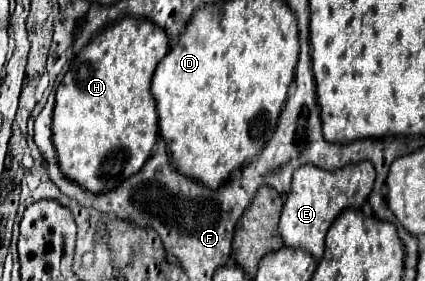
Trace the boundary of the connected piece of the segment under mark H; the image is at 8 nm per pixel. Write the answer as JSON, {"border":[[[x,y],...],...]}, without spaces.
{"border":[[[126,16],[106,26],[88,42],[88,46],[80,50],[76,62],[56,90],[52,124],[52,142],[58,154],[60,170],[66,178],[100,194],[114,190],[126,178],[138,174],[158,138],[158,116],[154,98],[150,96],[150,80],[158,62],[168,54],[168,48],[168,36],[160,26],[154,26],[154,22],[146,18]]]}

